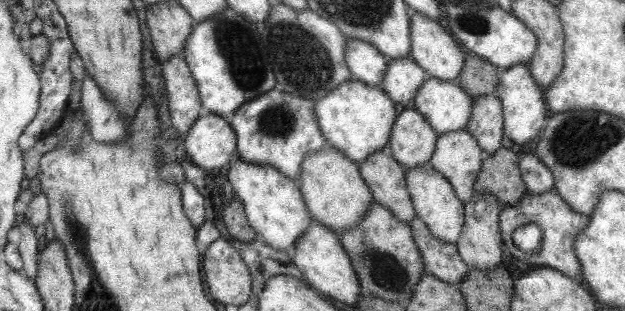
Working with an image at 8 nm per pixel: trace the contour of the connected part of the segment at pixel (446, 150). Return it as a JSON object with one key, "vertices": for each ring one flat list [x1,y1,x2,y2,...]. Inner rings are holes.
{"vertices":[[465,129,438,134,429,165,451,183,462,203,474,197,474,182,482,168,483,154,478,142]]}

